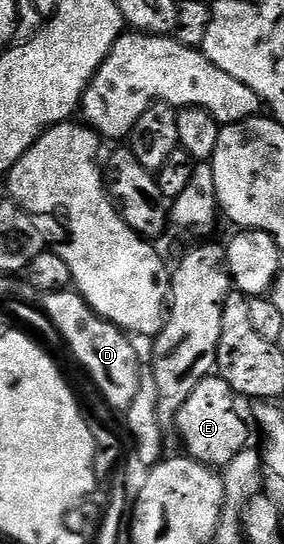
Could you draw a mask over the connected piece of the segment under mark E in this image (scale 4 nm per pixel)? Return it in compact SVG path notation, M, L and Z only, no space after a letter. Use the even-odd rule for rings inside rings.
M214 373L209 375L183 401L175 420L177 431L185 442L185 447L190 456L201 463L214 469L224 469L229 462L246 448L245 438L249 431L246 420L241 419L235 411L235 396L233 390L223 381L221 376Z

